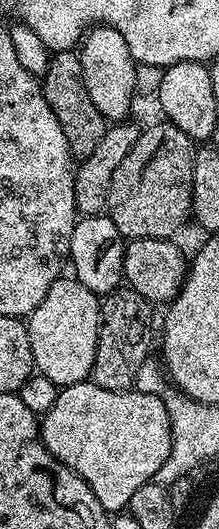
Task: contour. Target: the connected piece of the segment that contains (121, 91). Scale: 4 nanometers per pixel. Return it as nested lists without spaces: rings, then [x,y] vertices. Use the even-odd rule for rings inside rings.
[[[94,26],[84,33],[79,45],[83,82],[87,86],[87,94],[91,94],[91,102],[103,114],[107,122],[121,122],[133,108],[133,96],[138,95],[136,88],[136,68],[138,63],[133,59],[131,50],[127,50],[127,42],[123,42],[123,34],[108,26]]]

